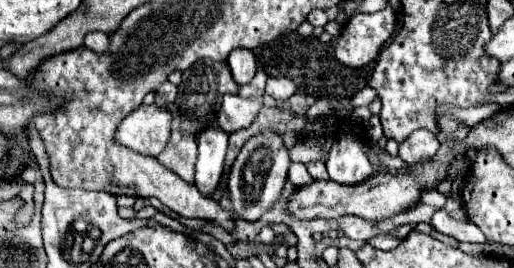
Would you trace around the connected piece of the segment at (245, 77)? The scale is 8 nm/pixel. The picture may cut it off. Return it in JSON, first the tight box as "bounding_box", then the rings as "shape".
{"bounding_box":[228,48,256,86],"shape":[[[248,48],[232,50],[232,54],[228,56],[228,66],[232,70],[234,80],[240,86],[248,84],[254,78],[254,74],[256,74],[256,60],[254,60],[254,54]]]}

